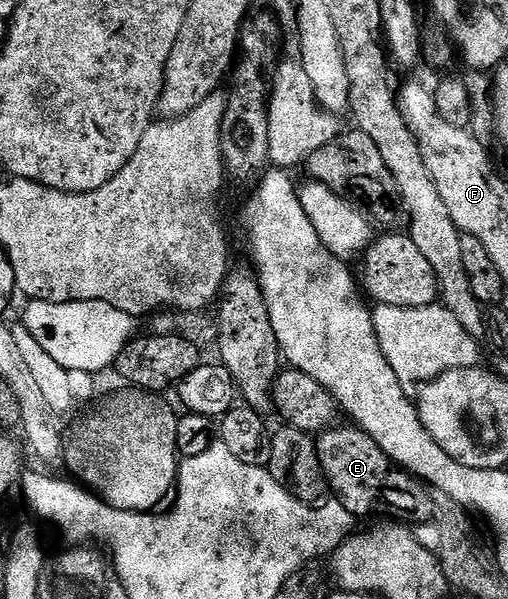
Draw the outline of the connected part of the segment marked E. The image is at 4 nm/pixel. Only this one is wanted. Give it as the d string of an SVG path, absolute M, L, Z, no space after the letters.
M333 426L315 437L324 479L328 481L329 489L333 493L336 491L335 499L344 504L346 510L357 518L377 512L378 515L384 516L380 518L391 518L408 526L431 525L438 515L438 509L435 500L437 497L428 485L398 467L381 450L378 442L374 442L374 438L360 427L340 427Z

